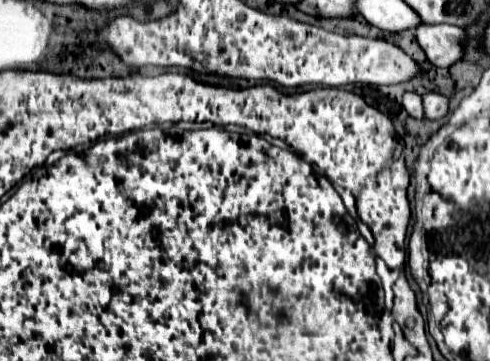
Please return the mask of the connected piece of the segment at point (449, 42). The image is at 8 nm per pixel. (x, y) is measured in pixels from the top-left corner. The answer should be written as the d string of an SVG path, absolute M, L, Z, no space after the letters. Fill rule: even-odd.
M420 24L416 30L416 40L426 52L428 60L434 66L448 68L462 56L464 32L458 26L450 24Z

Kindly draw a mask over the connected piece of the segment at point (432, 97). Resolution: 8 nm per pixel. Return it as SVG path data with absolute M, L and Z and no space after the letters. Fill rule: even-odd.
M430 92L422 96L422 106L424 106L424 118L440 120L448 112L448 98L442 94Z

